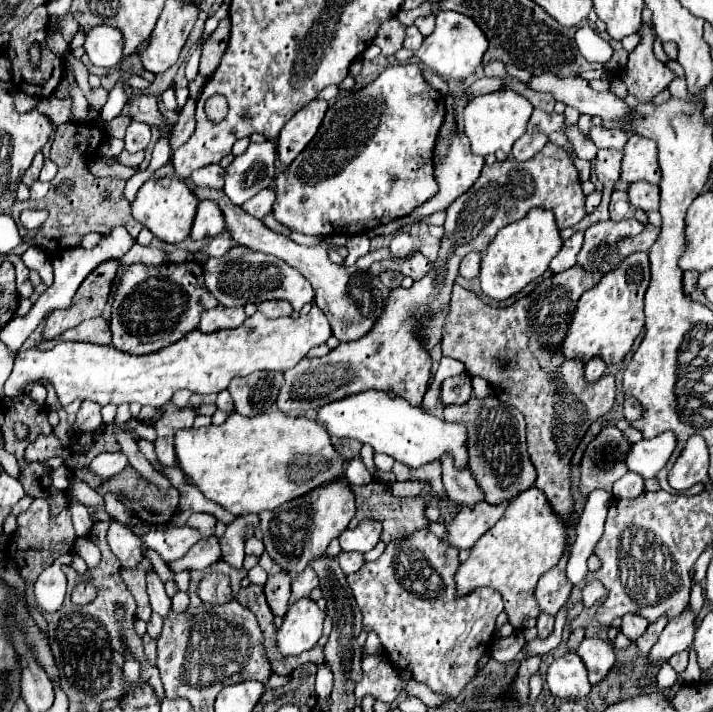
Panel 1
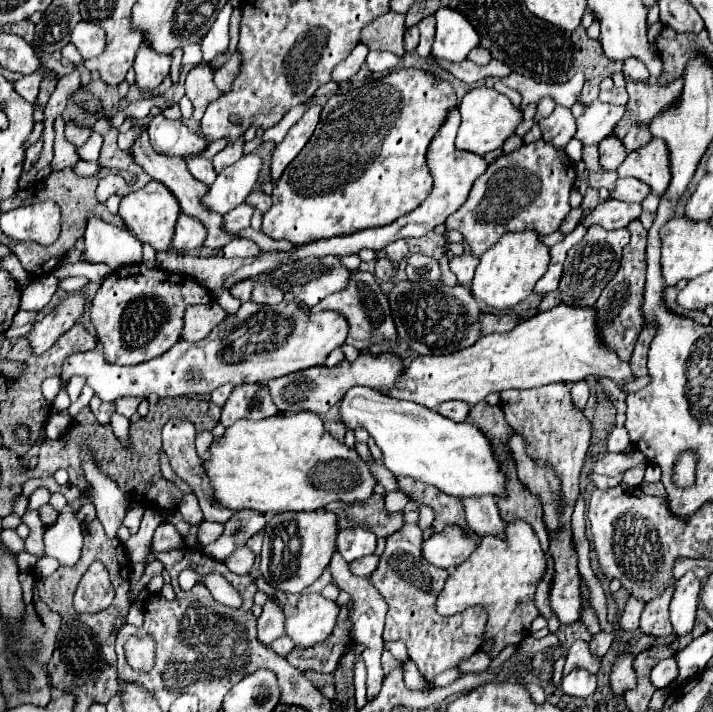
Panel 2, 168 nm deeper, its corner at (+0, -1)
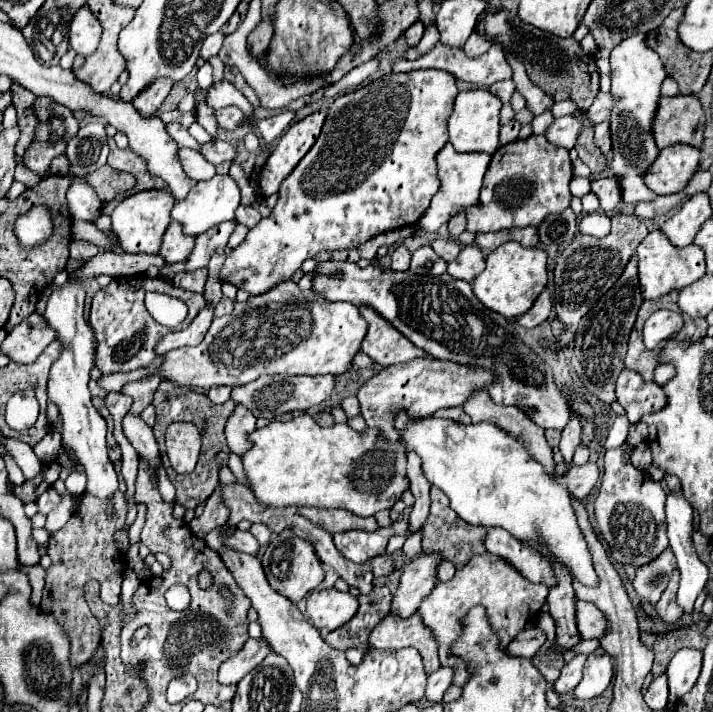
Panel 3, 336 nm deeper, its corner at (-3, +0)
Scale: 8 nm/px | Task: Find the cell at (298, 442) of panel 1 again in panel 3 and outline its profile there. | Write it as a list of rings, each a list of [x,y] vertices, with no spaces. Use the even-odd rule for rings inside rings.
[[[302,413],[286,423],[272,421],[256,429],[250,439],[254,447],[242,457],[244,469],[254,495],[268,507],[332,507],[368,517],[380,509],[392,509],[410,487],[404,445],[382,439],[380,429],[374,427],[364,431],[354,431],[346,423],[320,427],[308,413]]]

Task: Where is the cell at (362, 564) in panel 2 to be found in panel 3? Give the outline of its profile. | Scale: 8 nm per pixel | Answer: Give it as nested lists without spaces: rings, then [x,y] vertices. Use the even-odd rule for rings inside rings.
[[[378,555],[376,559],[372,559],[372,573],[374,577],[386,577],[390,573],[394,573],[396,563],[392,559],[388,559],[386,555]]]

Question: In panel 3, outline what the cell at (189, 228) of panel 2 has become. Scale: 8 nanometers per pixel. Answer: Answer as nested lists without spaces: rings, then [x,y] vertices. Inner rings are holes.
[[[172,221],[168,225],[168,229],[166,229],[166,233],[164,233],[164,239],[162,239],[158,255],[164,259],[166,265],[174,265],[174,263],[186,261],[190,251],[192,251],[192,243],[194,241],[196,239],[184,239],[184,233],[180,231],[180,225],[176,225]]]

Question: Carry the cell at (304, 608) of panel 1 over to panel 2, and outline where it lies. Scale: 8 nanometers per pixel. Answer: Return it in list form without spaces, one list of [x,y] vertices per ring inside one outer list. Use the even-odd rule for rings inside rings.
[[[301,594],[295,610],[285,620],[285,634],[293,640],[295,646],[311,648],[311,646],[323,642],[333,632],[337,612],[339,612],[339,608],[333,600],[325,600],[321,594]]]

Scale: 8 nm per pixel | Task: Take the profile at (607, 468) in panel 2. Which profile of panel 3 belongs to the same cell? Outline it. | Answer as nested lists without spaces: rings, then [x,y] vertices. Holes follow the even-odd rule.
[[[400,413],[396,427],[402,431],[406,451],[420,455],[426,479],[448,495],[450,507],[460,519],[482,527],[502,527],[518,541],[540,551],[540,555],[560,563],[572,579],[586,587],[598,587],[600,579],[592,567],[590,549],[572,509],[572,499],[582,501],[594,489],[598,479],[594,461],[582,467],[570,465],[564,475],[550,477],[514,435],[486,421],[460,425],[428,417],[410,423],[408,415]]]

